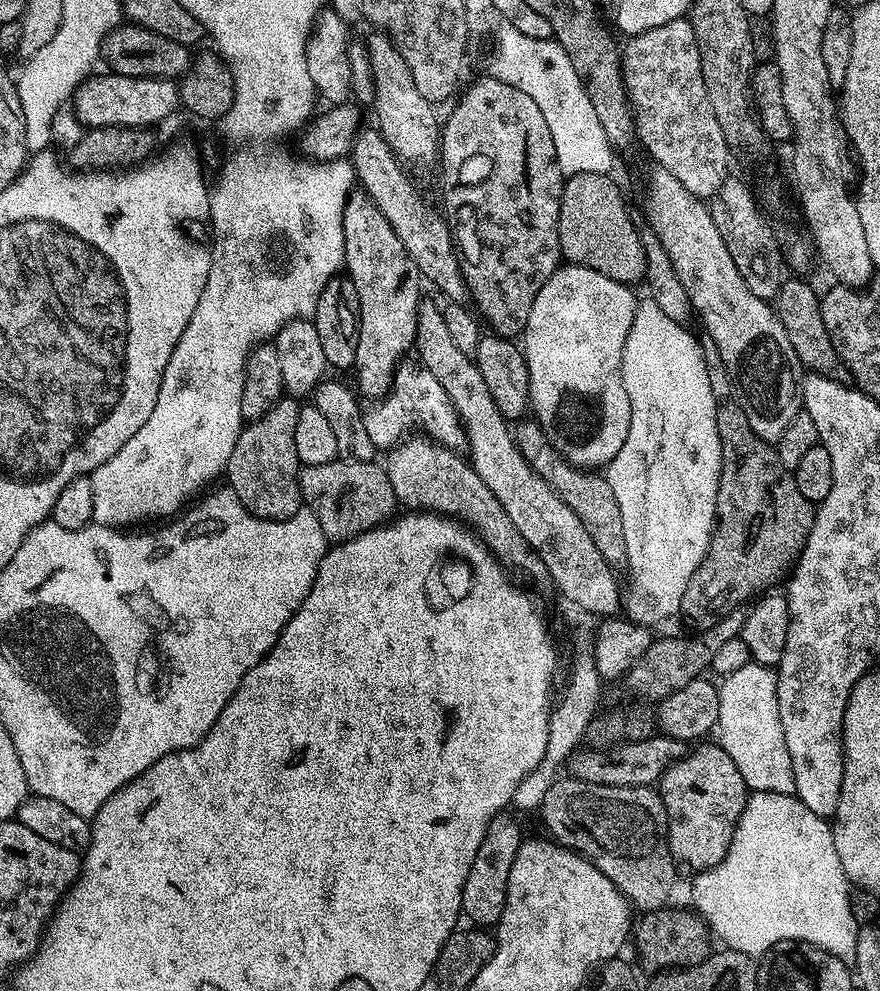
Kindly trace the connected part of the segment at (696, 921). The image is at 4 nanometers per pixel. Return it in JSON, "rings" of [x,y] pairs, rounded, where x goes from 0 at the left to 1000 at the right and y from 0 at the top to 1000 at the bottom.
{"rings":[[[756,914],[742,920],[733,920],[722,929],[723,965],[736,983],[793,975],[810,960],[810,946],[795,921],[781,915],[764,915]]]}

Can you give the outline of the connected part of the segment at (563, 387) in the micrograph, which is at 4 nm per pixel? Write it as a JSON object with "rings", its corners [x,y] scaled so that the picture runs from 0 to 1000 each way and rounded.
{"rings":[[[645,266],[632,271],[620,289],[611,293],[611,301],[607,301],[607,309],[602,309],[602,321],[598,321],[598,329],[593,336],[593,354],[598,361],[598,369],[602,377],[602,398],[600,407],[603,419],[616,430],[620,442],[625,442],[627,452],[644,462],[647,468],[665,474],[685,473],[711,446],[711,438],[716,434],[716,402],[711,398],[711,390],[707,381],[707,357],[711,349],[711,337],[716,337],[716,329],[720,329],[720,317],[725,310],[725,302],[717,290],[707,285],[698,285],[698,281],[689,281],[689,276],[680,276],[674,270],[661,270],[658,266]]]}

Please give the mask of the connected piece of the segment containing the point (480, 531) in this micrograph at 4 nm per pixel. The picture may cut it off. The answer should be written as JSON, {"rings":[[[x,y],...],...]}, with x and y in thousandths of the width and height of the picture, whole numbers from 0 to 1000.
{"rings":[[[468,438],[449,449],[440,460],[443,488],[451,506],[464,512],[460,514],[513,521],[535,533],[574,574],[592,577],[609,589],[623,585],[623,576],[614,560],[601,551],[598,543],[593,543],[593,539],[589,539],[584,527],[580,527],[575,515],[570,515],[570,507],[561,503],[561,494],[543,482],[535,467],[519,453],[498,448],[484,439]]]}

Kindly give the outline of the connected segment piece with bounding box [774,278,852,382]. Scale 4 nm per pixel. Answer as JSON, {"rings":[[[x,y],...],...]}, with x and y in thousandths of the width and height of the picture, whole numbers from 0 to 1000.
{"rings":[[[914,281],[892,282],[886,295],[880,304],[882,320],[893,333],[893,341],[898,341],[898,349],[902,349],[902,357],[909,362],[910,368],[919,376],[942,379],[945,383],[964,385],[968,383],[966,373],[952,361],[952,353],[948,353],[948,345],[943,345],[943,337],[939,337],[939,325],[934,325],[932,299]]]}

